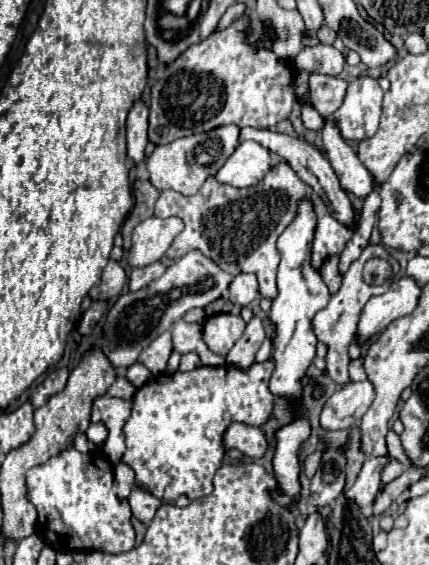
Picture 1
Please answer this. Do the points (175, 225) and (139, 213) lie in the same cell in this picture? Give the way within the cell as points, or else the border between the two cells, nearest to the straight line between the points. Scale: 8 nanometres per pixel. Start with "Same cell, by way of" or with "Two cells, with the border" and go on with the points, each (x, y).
Two cells, with the border (126, 255), (129, 249), (131, 249), (132, 232), (135, 230), (135, 227), (139, 223), (141, 223), (141, 221), (144, 221), (145, 219), (154, 216)

